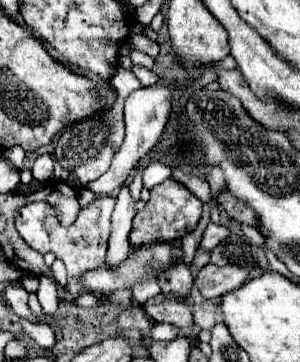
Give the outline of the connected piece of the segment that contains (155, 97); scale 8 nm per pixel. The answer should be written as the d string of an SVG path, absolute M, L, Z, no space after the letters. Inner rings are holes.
M161 80L161 84L133 90L127 96L127 100L125 100L125 128L127 128L127 138L123 140L121 148L115 152L115 158L113 158L111 168L103 176L99 176L97 180L93 180L87 186L95 196L109 196L115 190L119 190L129 180L129 176L133 174L133 170L137 168L137 162L157 144L157 140L161 138L161 134L165 130L167 118L171 114L173 88L175 88L175 84Z

